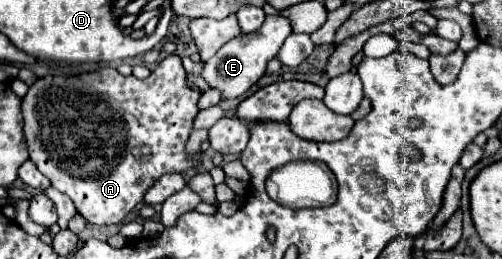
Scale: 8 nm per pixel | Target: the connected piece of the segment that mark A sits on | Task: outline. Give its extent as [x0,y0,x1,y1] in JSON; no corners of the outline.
[22,55,200,225]

